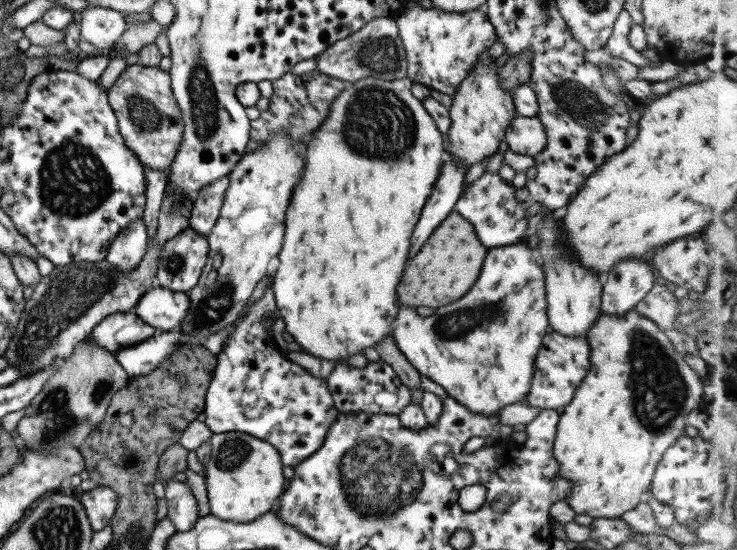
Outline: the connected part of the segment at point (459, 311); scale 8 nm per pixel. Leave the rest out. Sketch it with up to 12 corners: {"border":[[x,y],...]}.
{"border":[[526,243],[390,336],[418,374],[495,417],[529,392],[549,326]]}

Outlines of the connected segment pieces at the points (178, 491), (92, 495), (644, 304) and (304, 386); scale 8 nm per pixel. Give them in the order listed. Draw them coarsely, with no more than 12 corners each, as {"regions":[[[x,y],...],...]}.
{"regions":[[[165,480],[166,517],[175,531],[198,520],[187,484]],[[95,486],[79,500],[92,532],[111,521],[116,494]],[[654,284],[633,309],[664,331],[678,319],[677,295]],[[272,281],[216,354],[212,433],[293,468],[338,415],[325,378],[269,342]]]}

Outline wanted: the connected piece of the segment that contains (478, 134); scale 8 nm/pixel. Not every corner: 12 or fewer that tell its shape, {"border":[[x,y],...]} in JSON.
{"border":[[478,58],[451,97],[446,157],[465,170],[516,116],[502,69]]}

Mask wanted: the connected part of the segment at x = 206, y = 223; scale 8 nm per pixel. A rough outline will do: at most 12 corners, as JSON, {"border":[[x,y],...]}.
{"border":[[225,175],[197,191],[189,228],[206,236],[217,220]]}

